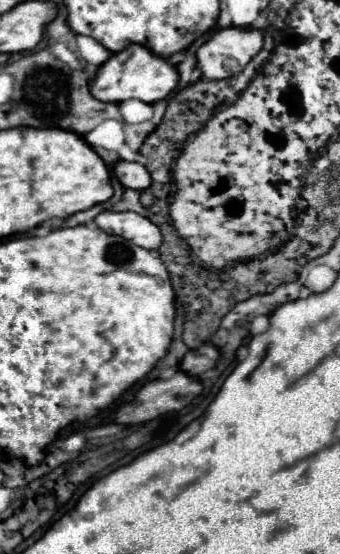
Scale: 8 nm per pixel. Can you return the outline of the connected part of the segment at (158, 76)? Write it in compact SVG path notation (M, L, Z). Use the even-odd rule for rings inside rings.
M131 44L125 50L113 54L107 62L103 62L95 74L95 78L89 82L89 92L93 98L101 102L125 102L125 100L141 100L145 104L159 102L171 94L171 90L177 86L179 74L177 68L167 64L163 58L153 56L147 48L141 44Z

